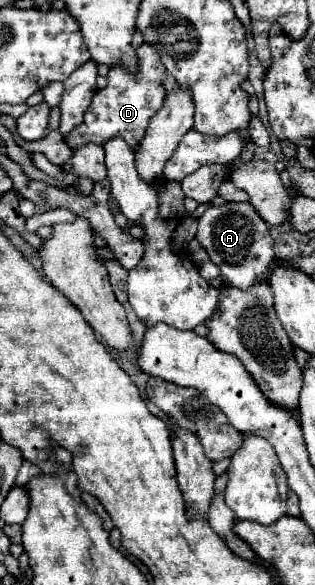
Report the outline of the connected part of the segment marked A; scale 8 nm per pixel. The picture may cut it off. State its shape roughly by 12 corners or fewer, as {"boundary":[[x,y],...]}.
{"boundary":[[249,203],[211,205],[195,237],[227,285],[251,291],[275,259]]}

